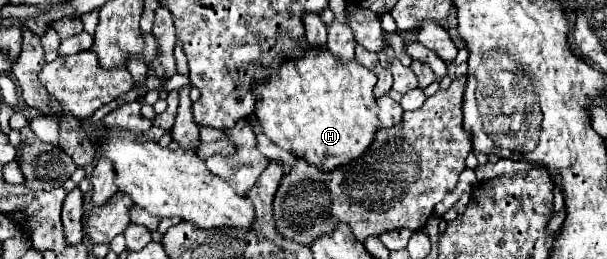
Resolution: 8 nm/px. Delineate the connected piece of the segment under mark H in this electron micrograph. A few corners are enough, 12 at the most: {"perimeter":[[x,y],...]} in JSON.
{"perimeter":[[325,49],[255,87],[255,117],[319,171],[379,131],[361,63]]}

